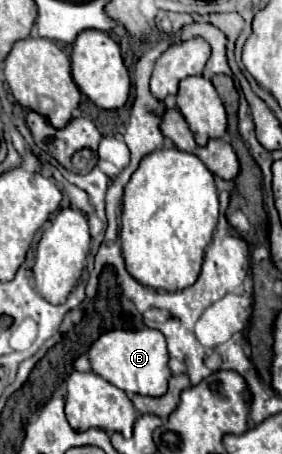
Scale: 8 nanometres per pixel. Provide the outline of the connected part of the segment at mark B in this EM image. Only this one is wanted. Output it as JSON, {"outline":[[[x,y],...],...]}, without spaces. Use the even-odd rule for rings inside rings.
{"outline":[[[111,330],[99,336],[89,348],[89,360],[93,372],[115,384],[117,388],[143,396],[163,396],[167,392],[167,380],[171,370],[167,366],[169,354],[165,338],[159,330]]]}

